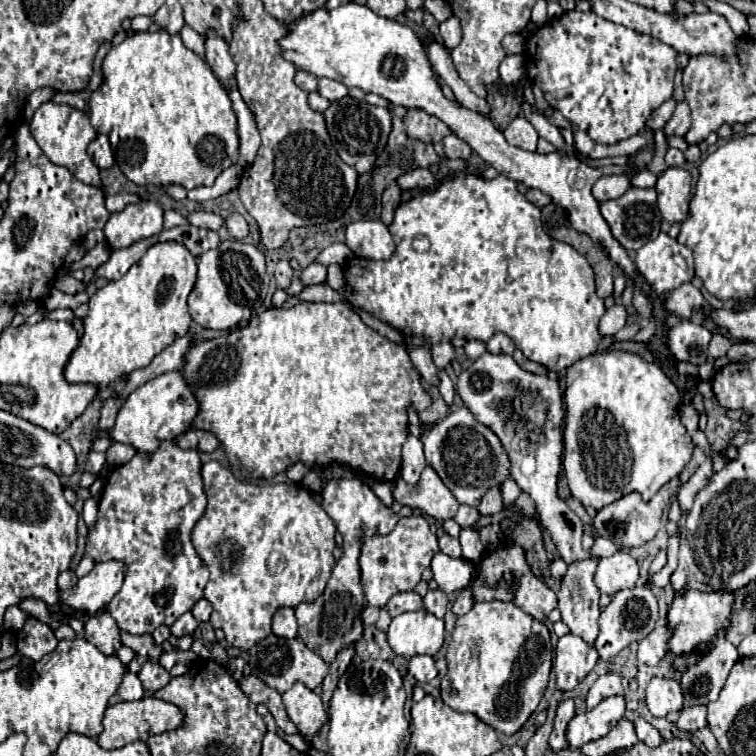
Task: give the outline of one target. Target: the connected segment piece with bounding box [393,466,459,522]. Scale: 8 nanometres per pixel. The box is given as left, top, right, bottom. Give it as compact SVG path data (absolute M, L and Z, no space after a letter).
M425 466L419 484L407 484L401 476L397 476L393 482L395 482L395 498L399 500L399 504L419 508L421 512L433 516L435 520L441 522L449 520L455 516L459 508L459 502L431 466Z

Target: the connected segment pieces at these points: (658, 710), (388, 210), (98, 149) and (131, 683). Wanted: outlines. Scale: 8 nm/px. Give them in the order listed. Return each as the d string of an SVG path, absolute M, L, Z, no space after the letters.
M653 678L647 686L647 708L653 716L667 716L683 708L683 692L677 680Z
M391 184L383 196L383 212L381 212L381 220L389 226L393 222L393 214L397 208L397 202L401 198L401 190L397 188L397 184Z
M99 134L99 136L89 144L89 152L91 152L91 156L93 156L93 162L95 162L99 168L111 168L111 166L113 166L113 152L111 152L111 146L109 146L107 136Z
M127 672L123 676L123 682L119 686L119 690L111 696L109 704L119 704L119 702L131 702L131 700L141 700L145 696L145 690L137 678L137 674Z

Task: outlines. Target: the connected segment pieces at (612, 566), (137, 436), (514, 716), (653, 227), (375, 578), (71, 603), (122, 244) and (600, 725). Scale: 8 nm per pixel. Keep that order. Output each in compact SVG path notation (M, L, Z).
M617 550L609 558L599 558L595 570L595 586L603 592L613 596L619 590L633 588L639 580L639 566L633 556L623 550Z
M179 370L157 376L131 392L127 396L125 406L119 410L115 426L109 430L109 438L113 442L129 444L137 452L155 452L163 440L177 440L185 430L193 426L193 418L199 410L199 404L191 390L187 388L183 374Z
M501 600L477 602L471 608L471 612L457 618L445 658L449 672L441 680L443 702L457 712L471 712L479 716L485 724L493 726L497 732L511 736L527 722L527 718L533 714L547 688L553 660L549 628L541 620L535 620L533 616L525 614L513 602L501 602Z
M631 186L621 198L603 202L601 214L607 220L607 224L611 226L613 236L627 250L639 250L643 244L647 244L649 240L653 240L659 234L661 216L659 216L659 208L657 208L655 188L635 188L635 186Z
M421 514L401 518L389 534L385 536L375 534L369 540L365 540L359 564L361 564L361 584L365 588L367 602L371 606L383 608L391 596L413 590L421 580L423 570L429 568L435 552L439 552L437 536L429 530L429 524Z
M109 560L97 564L87 576L79 578L79 582L69 590L59 590L59 604L85 612L95 614L97 610L107 606L107 600L119 592L123 584L123 562Z
M143 200L129 204L121 212L113 212L103 228L111 250L127 248L139 240L157 236L163 228L163 210L157 202Z
M609 696L597 708L573 716L567 726L569 748L581 748L583 744L605 736L625 714L625 698Z

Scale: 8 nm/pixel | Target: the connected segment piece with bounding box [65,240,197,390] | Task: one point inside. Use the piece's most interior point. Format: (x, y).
(130, 321)

